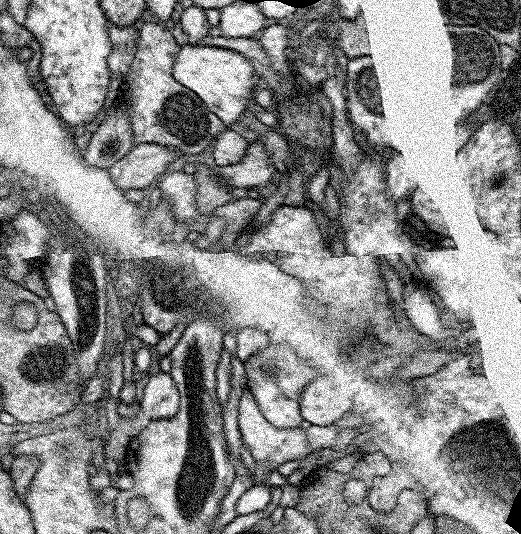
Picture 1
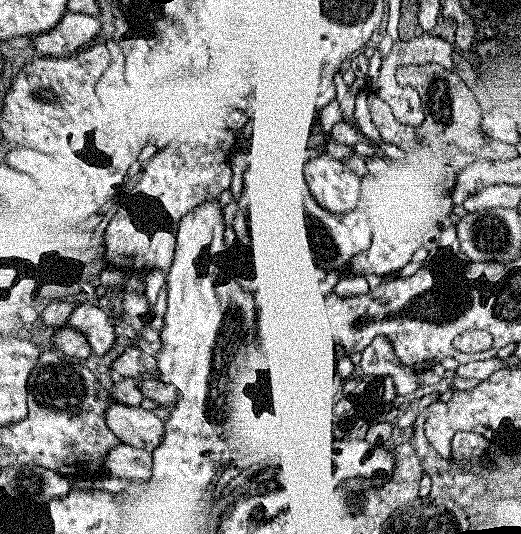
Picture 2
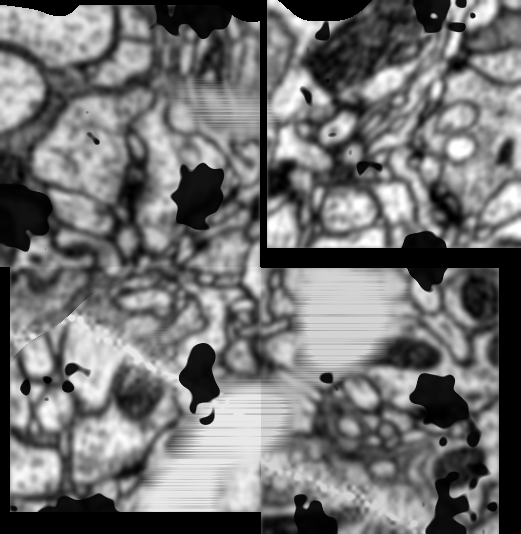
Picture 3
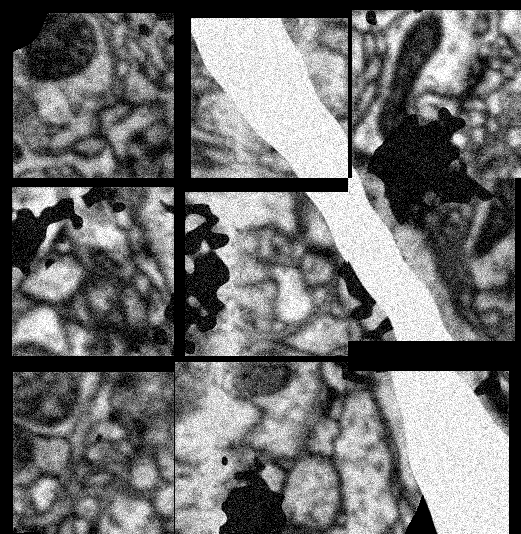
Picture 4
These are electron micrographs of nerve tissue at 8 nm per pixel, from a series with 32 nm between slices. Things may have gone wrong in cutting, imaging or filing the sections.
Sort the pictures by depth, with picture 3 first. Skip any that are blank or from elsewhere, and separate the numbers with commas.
3, 4, 1, 2

